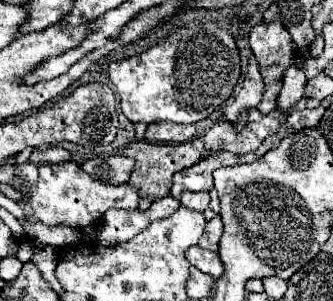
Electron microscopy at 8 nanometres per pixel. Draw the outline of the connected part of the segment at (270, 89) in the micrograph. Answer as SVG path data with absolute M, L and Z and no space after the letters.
M261 22L251 28L249 44L259 60L265 80L265 94L257 108L261 114L269 114L277 106L283 72L295 56L295 50L291 48L291 36L281 22Z

